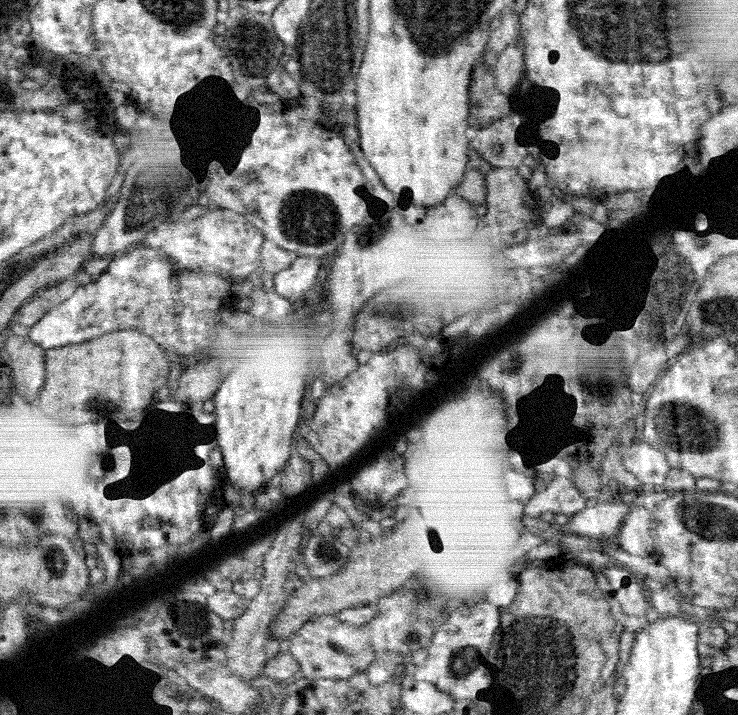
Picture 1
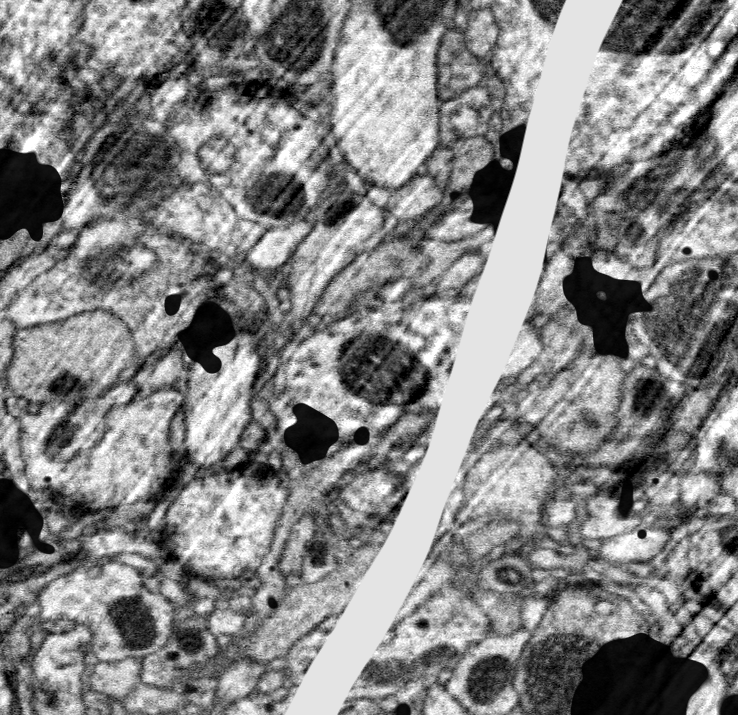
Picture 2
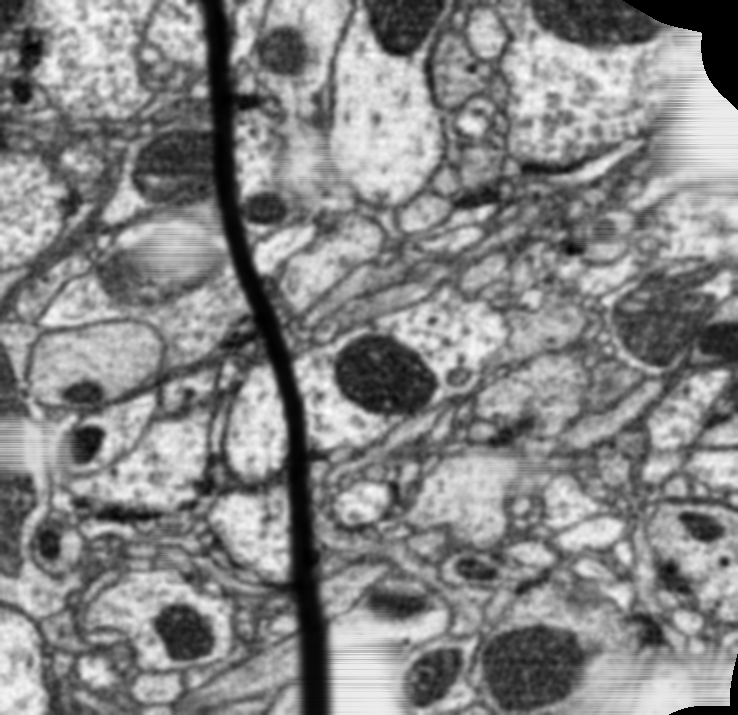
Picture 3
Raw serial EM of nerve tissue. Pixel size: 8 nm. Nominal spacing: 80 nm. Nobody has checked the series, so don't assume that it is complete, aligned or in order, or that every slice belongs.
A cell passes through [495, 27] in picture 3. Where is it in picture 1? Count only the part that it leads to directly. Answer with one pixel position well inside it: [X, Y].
[509, 65]

